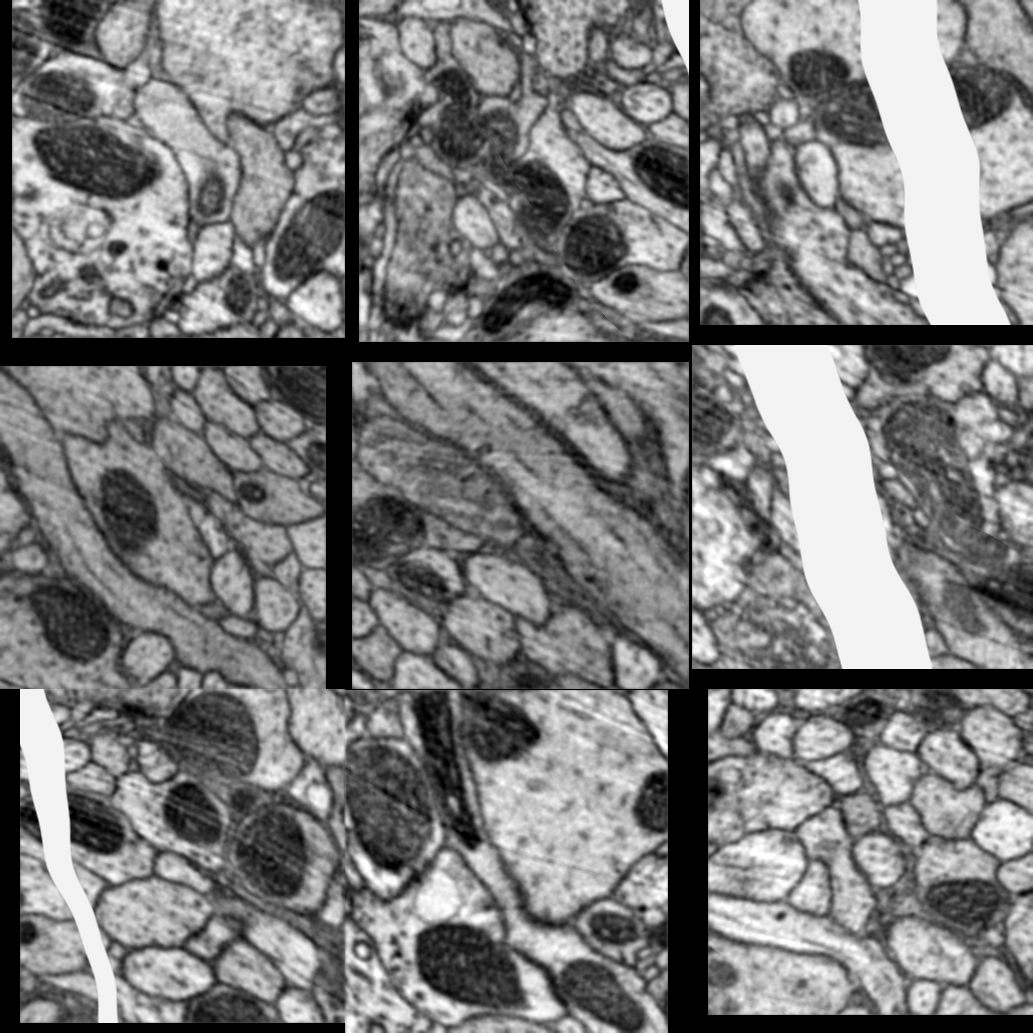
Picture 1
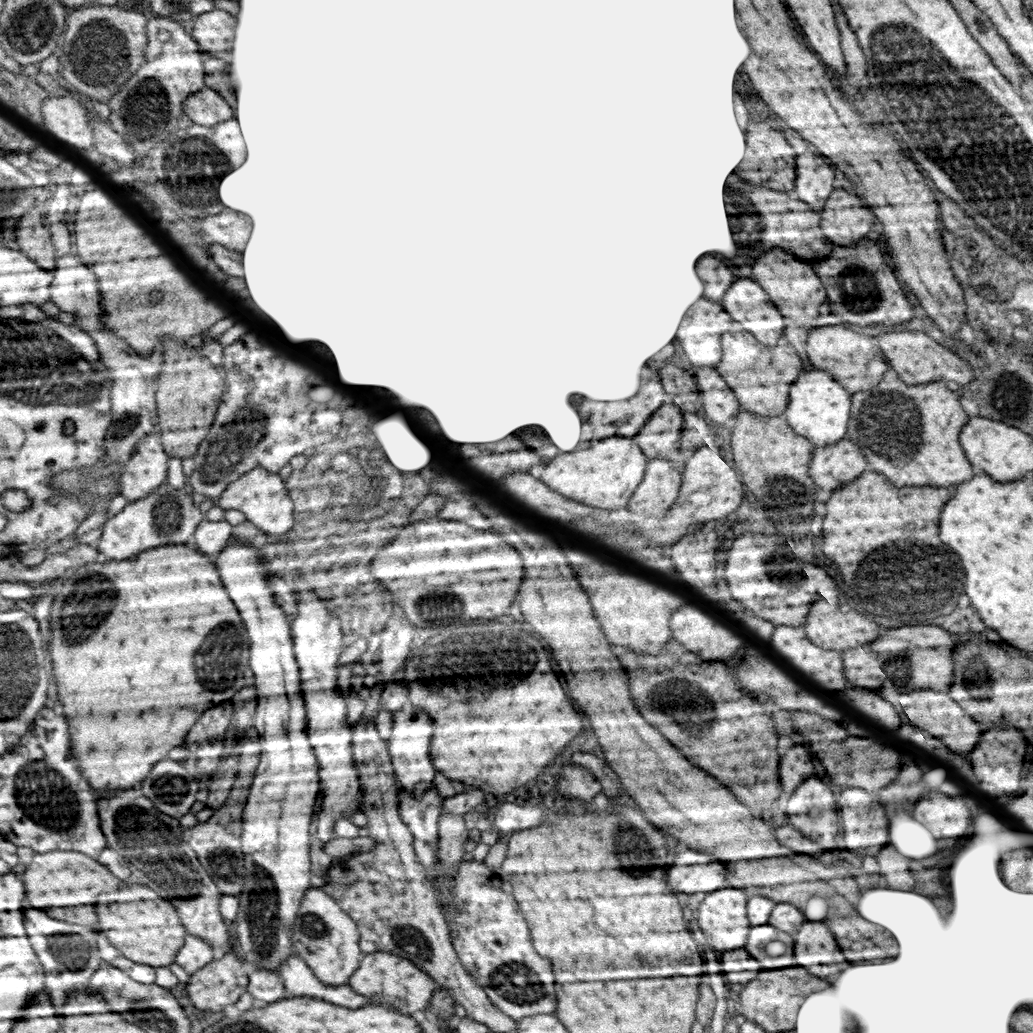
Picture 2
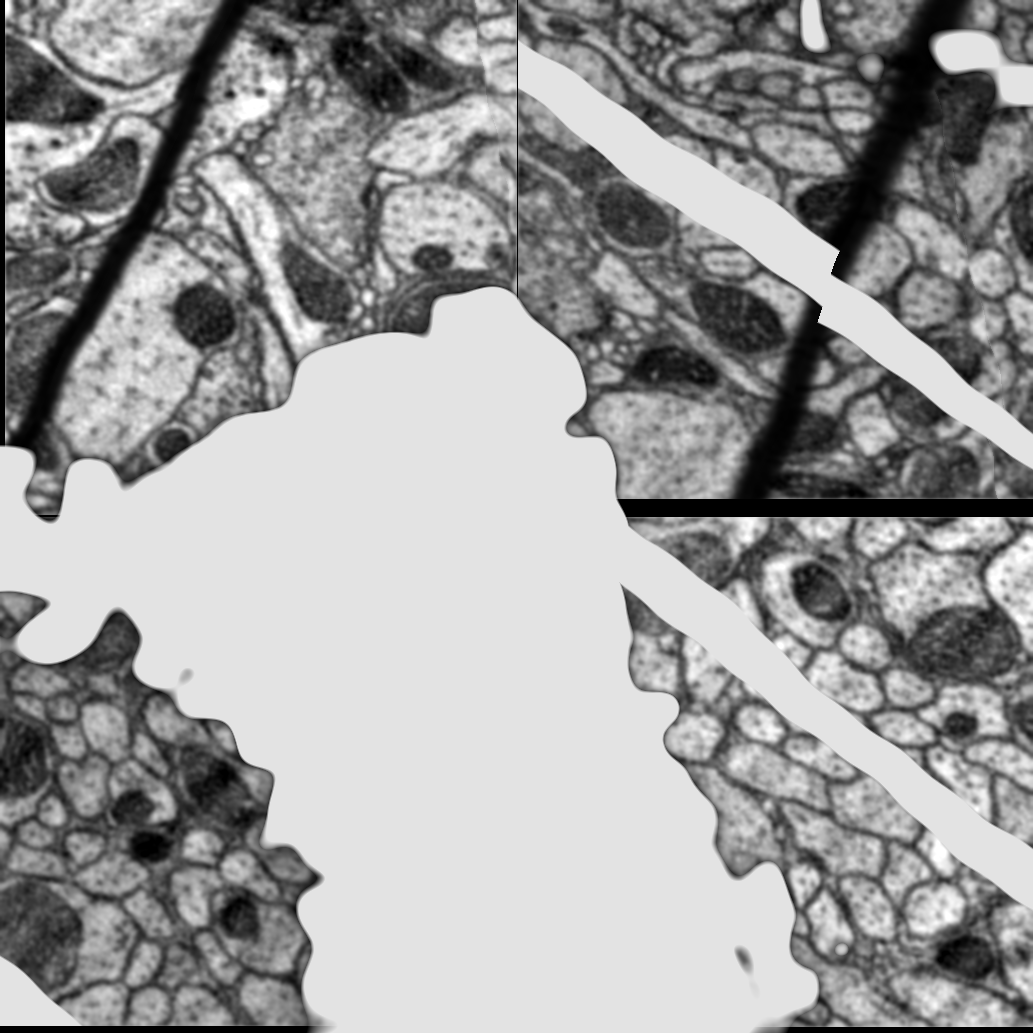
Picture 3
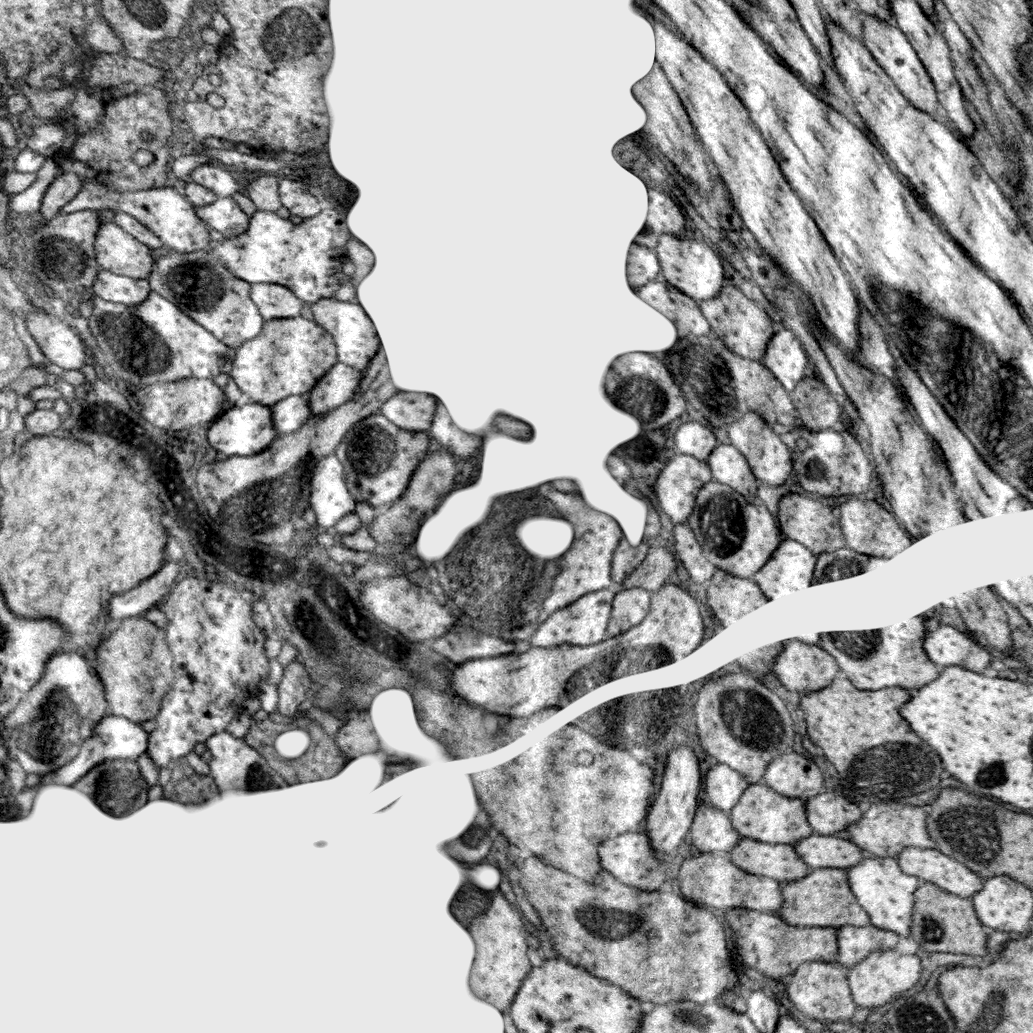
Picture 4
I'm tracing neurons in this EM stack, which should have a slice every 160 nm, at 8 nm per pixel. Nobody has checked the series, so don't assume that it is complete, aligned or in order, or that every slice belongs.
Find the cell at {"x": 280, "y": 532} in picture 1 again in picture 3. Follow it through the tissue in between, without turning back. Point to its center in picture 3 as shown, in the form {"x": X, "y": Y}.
{"x": 841, "y": 852}

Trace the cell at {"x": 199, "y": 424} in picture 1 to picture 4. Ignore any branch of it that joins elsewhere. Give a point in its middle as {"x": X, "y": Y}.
{"x": 712, "y": 831}

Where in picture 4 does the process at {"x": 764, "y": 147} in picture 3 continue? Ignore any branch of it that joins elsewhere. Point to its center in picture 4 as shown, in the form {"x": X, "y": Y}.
{"x": 168, "y": 211}

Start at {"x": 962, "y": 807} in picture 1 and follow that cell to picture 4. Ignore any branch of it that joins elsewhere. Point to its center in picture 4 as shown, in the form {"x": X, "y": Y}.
{"x": 740, "y": 538}

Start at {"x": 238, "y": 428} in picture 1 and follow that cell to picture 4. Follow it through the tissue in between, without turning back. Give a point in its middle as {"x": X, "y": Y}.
{"x": 759, "y": 813}

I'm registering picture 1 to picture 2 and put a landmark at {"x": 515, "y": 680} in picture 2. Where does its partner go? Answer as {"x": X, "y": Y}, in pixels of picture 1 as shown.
{"x": 979, "y": 120}

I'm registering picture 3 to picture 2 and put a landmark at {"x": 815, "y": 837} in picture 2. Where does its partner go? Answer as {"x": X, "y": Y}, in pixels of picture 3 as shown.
{"x": 832, "y": 929}

